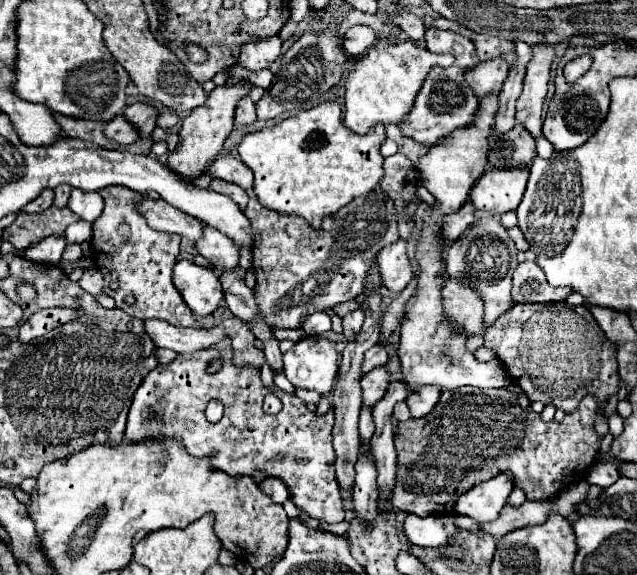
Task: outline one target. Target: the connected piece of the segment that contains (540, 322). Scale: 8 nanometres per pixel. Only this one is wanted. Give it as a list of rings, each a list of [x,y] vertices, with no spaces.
[[[564,301],[512,305],[512,309],[502,313],[496,323],[486,329],[484,347],[496,351],[496,357],[526,391],[530,401],[552,403],[566,413],[572,413],[586,395],[604,403],[620,389],[616,345],[606,339],[586,305],[568,305]]]

